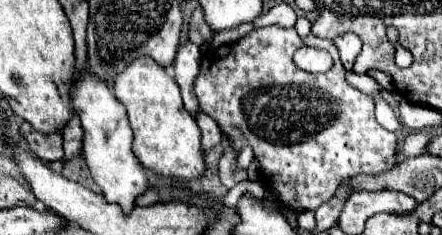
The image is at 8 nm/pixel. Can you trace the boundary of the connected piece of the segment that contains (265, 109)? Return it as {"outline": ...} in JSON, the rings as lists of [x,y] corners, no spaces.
{"outline":[[[256,28],[234,44],[224,44],[204,52],[194,84],[202,112],[218,122],[232,148],[240,152],[250,146],[254,150],[254,158],[262,172],[262,184],[276,196],[278,204],[292,212],[316,210],[334,196],[344,178],[380,174],[396,164],[396,134],[378,126],[374,118],[374,100],[344,80],[344,66],[336,44],[332,40],[312,36],[312,46],[326,48],[334,58],[334,66],[326,74],[304,72],[294,64],[294,52],[302,46],[304,40],[294,28]]]}

